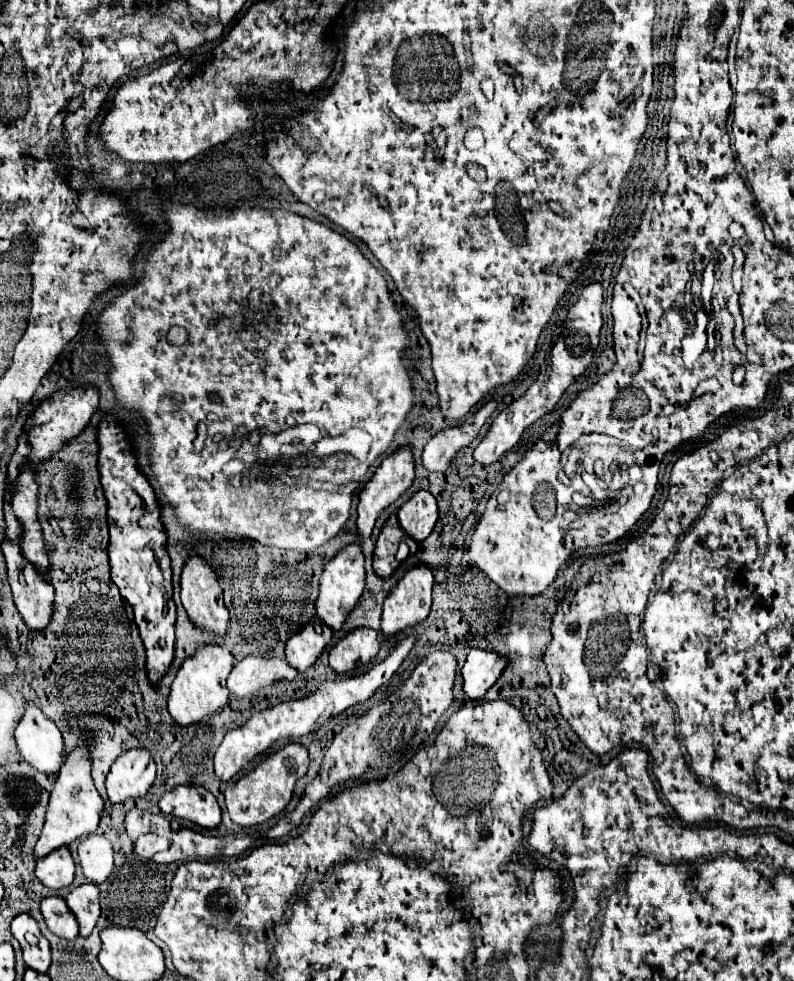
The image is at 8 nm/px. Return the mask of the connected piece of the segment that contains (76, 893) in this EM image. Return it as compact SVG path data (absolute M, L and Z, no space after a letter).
M84 884L74 888L66 896L68 908L74 912L78 924L80 924L80 936L90 936L90 932L96 926L96 920L100 918L100 890L94 884Z

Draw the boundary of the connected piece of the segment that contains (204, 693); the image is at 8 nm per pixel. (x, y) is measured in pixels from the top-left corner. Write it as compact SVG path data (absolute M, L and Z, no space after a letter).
M204 646L194 656L184 660L182 668L178 670L178 674L172 682L172 690L168 696L168 712L176 726L186 728L186 726L198 724L206 716L212 716L212 714L224 710L224 706L230 700L228 698L230 692L226 688L226 678L234 666L232 660L234 660L232 654L220 646Z

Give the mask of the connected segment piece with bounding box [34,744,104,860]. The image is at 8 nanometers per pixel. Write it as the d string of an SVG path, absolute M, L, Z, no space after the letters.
M78 746L62 764L58 780L54 784L54 790L50 794L50 804L46 810L46 824L42 828L42 834L34 848L34 858L42 858L50 854L52 850L58 850L62 846L70 846L74 840L82 838L84 834L92 834L98 828L98 820L102 814L104 802L100 794L96 792L96 786L90 776L90 758L86 746Z

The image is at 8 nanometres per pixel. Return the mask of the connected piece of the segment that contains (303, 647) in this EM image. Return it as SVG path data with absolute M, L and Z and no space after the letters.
M314 618L286 642L286 660L298 672L304 672L318 660L330 638L332 630L320 618Z

